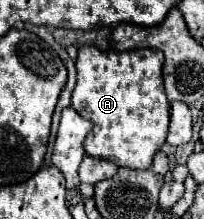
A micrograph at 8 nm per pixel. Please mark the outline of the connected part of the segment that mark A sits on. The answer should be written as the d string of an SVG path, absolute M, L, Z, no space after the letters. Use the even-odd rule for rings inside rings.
M79 47L79 57L77 57L77 85L71 97L71 107L83 117L89 119L93 123L91 133L85 137L85 151L97 159L109 159L119 167L129 167L129 169L149 169L153 155L159 151L159 147L165 143L167 137L167 127L169 127L169 101L165 97L165 89L163 89L163 53L155 51L155 49L133 49L133 51L99 51L97 47Z

